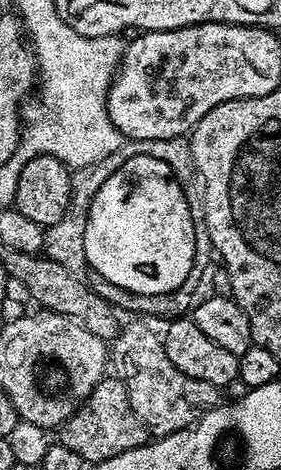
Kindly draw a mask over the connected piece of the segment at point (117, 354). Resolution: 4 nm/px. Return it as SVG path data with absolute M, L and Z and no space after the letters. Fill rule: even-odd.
M134 321L121 328L118 338L112 343L112 367L117 378L122 380L132 407L132 413L151 436L171 435L185 427L191 427L205 411L219 406L219 388L208 381L196 381L196 377L188 377L180 373L166 360L162 350L162 339L149 327L149 322Z

